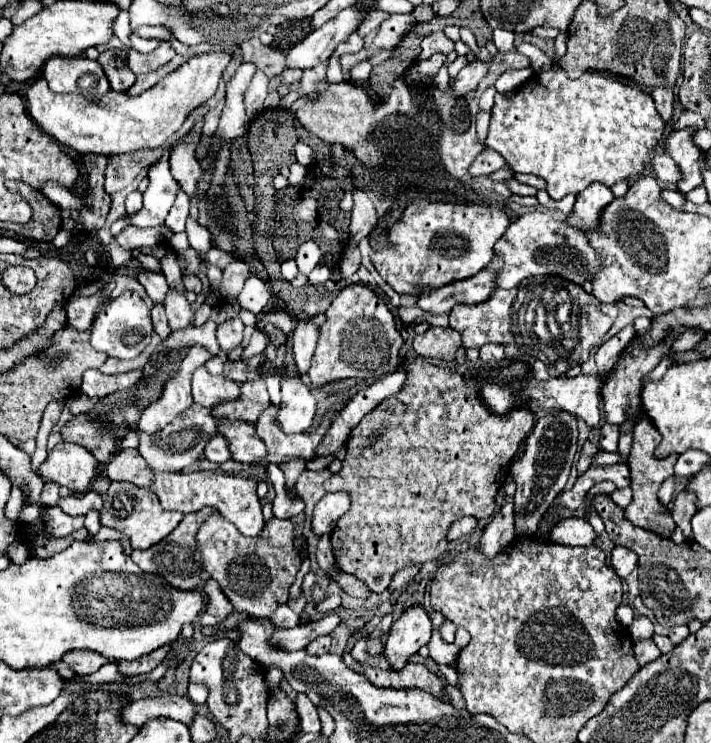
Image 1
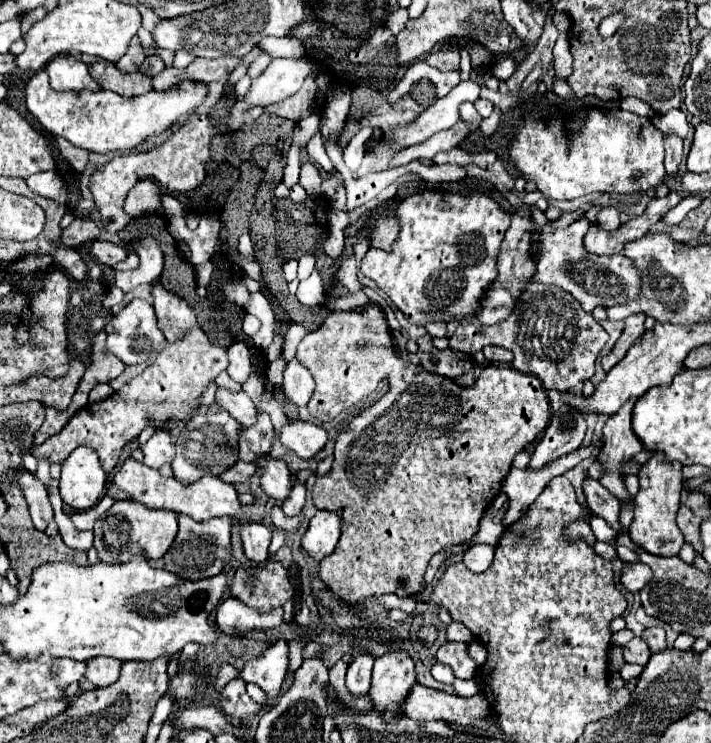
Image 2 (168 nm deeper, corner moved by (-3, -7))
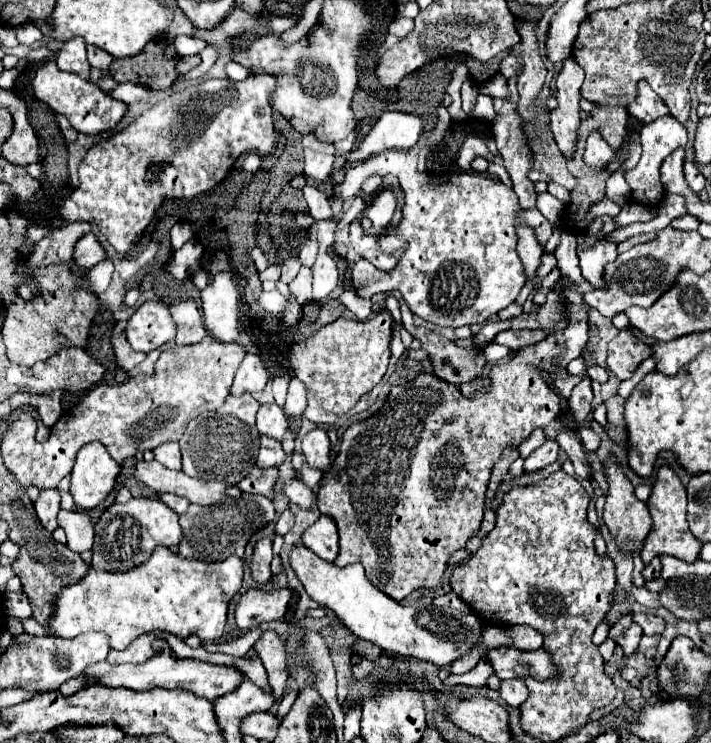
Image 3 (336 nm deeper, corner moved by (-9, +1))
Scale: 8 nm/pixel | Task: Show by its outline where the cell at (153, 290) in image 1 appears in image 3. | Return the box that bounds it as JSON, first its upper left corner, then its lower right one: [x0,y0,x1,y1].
[169,297,207,345]

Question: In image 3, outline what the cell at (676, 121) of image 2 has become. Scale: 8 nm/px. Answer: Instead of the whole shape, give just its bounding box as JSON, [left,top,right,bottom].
[625,115,689,205]

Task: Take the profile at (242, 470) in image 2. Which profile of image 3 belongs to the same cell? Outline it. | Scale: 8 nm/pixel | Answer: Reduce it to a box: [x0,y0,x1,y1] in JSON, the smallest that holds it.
[237,465,277,499]

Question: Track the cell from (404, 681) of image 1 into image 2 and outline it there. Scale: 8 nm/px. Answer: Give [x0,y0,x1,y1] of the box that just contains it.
[403,685,491,727]

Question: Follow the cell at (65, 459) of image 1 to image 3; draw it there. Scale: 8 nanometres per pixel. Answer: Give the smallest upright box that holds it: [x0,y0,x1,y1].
[71,441,119,509]

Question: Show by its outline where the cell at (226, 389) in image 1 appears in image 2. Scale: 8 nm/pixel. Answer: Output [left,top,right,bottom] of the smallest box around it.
[215,389,257,427]

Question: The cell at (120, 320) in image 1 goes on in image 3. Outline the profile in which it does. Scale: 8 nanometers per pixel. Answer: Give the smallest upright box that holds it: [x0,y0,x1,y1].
[125,301,175,353]

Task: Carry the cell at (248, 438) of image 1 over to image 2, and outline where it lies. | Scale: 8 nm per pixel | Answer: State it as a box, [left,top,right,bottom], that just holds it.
[255,455,293,501]

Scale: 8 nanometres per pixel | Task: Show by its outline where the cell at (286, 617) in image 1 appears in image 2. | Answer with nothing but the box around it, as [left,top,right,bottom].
[217,597,283,635]

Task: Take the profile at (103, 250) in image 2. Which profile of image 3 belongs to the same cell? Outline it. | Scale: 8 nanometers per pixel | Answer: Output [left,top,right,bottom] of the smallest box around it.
[75,233,107,269]

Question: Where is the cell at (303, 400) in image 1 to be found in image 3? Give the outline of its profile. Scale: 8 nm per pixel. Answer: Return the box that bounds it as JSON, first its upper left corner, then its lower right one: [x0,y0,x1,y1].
[303,427,331,471]

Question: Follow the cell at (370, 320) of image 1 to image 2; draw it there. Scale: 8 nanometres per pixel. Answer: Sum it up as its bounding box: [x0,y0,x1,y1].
[297,305,551,601]

